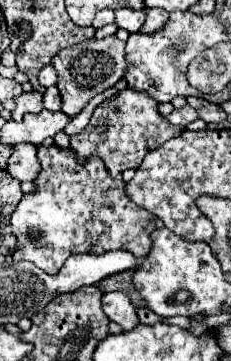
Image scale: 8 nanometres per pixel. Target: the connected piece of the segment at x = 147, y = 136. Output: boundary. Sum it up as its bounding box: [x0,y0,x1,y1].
[71,90,181,176]

